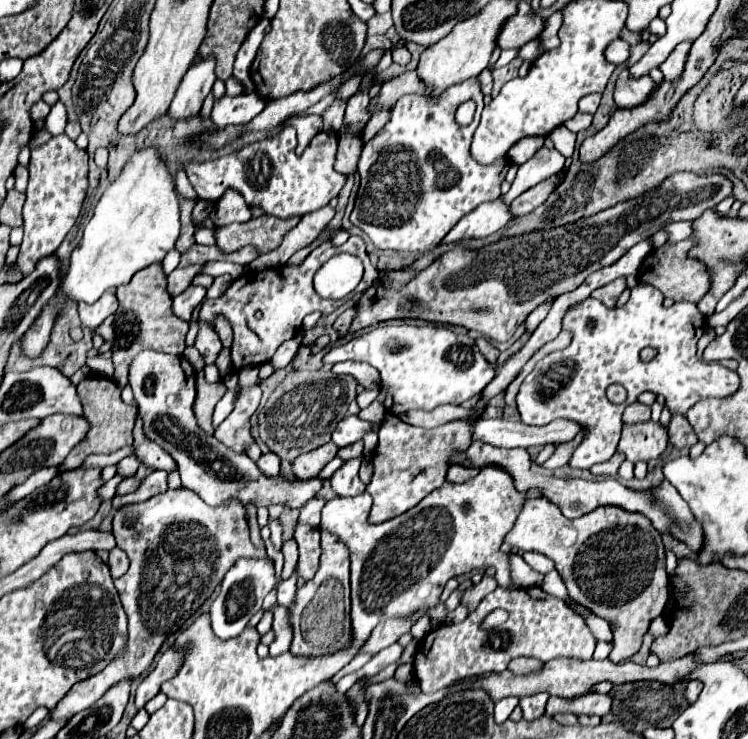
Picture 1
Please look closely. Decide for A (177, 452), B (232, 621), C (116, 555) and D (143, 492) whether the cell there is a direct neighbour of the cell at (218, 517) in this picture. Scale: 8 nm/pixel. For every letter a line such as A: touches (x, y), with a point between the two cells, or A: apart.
A: touches (207, 503)
B: touches (232, 565)
C: touches (127, 558)
D: touches (142, 501)

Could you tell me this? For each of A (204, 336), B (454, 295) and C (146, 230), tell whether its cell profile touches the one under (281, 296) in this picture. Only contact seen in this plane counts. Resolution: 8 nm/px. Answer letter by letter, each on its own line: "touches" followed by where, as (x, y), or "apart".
A: touches (207, 321)
B: touches (370, 286)
C: apart

